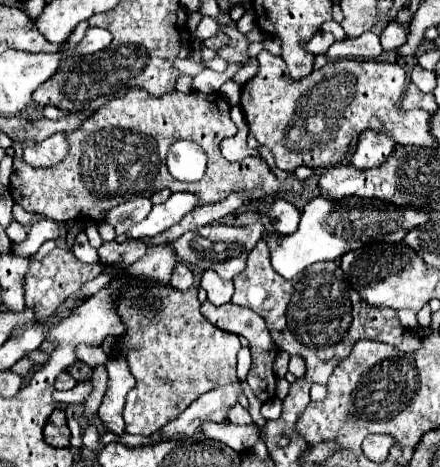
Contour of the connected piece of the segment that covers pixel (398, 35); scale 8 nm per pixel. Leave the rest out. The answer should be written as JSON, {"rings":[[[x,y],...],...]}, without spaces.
{"rings":[[[388,23],[388,27],[382,31],[380,35],[380,41],[382,41],[382,47],[384,49],[398,49],[406,43],[408,39],[408,27],[410,23]]]}

